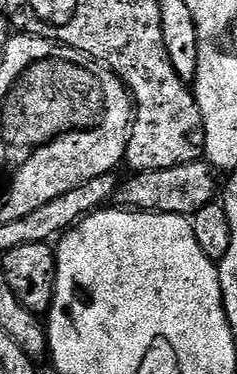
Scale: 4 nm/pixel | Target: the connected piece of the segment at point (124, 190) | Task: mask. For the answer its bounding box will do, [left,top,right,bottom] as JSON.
[115,159,219,215]

